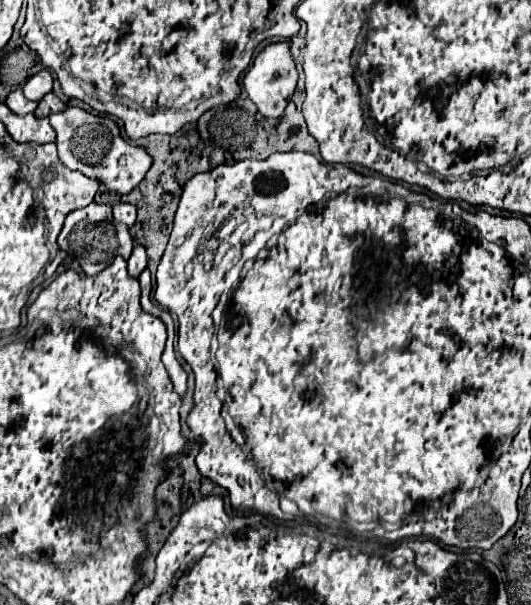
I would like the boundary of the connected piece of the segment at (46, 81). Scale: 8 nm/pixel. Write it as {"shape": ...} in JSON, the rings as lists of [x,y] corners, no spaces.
{"shape":[[[40,70],[32,78],[28,78],[28,82],[24,84],[22,90],[28,100],[38,102],[44,94],[48,94],[52,90],[52,74],[48,70]]]}

